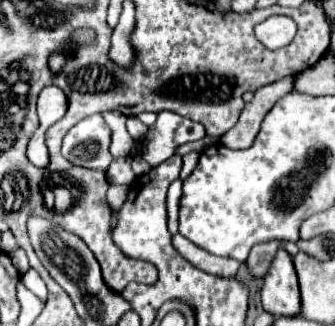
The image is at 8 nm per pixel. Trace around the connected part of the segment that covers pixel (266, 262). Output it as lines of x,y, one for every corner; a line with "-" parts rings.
267,241
267,243
257,243
253,249
251,249
251,255
247,259
249,263
249,269
251,273
257,277
257,279
263,279
277,249
281,247
281,241

